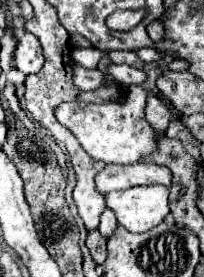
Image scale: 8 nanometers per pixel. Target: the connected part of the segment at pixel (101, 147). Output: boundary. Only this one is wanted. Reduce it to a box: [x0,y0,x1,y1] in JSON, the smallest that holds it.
[56,86,156,164]

